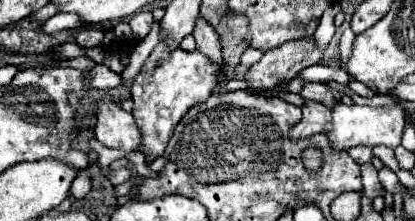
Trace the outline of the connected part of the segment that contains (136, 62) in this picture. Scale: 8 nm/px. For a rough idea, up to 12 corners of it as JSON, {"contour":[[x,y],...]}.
{"contour":[[159,25],[137,43],[129,56],[129,65],[121,73],[133,80],[145,60],[160,42]]}

